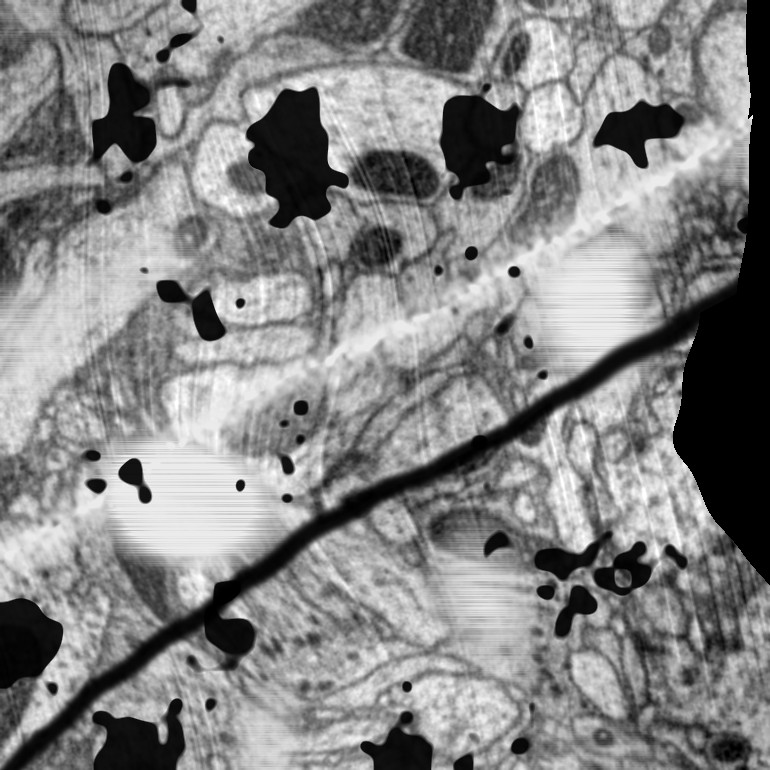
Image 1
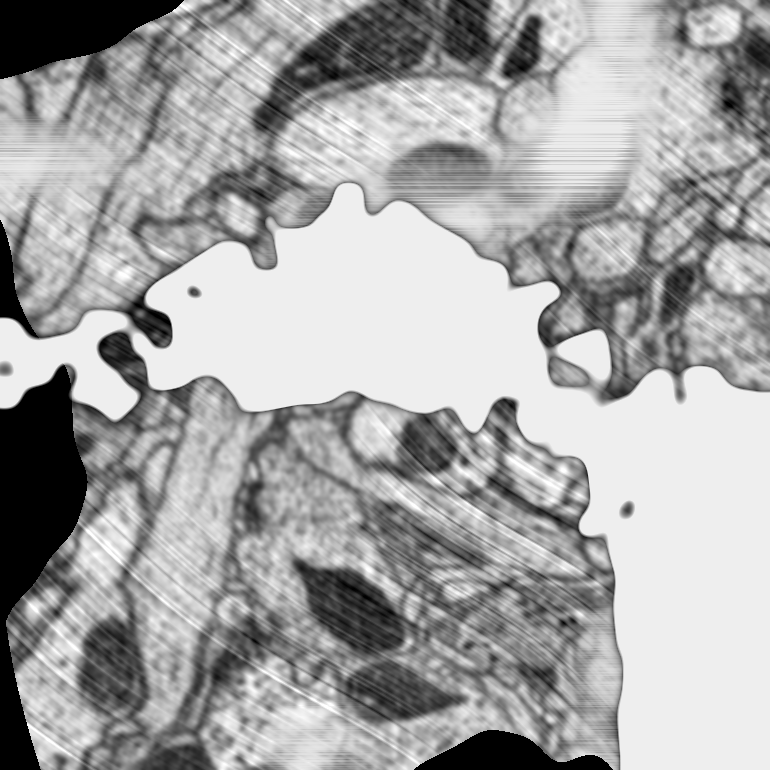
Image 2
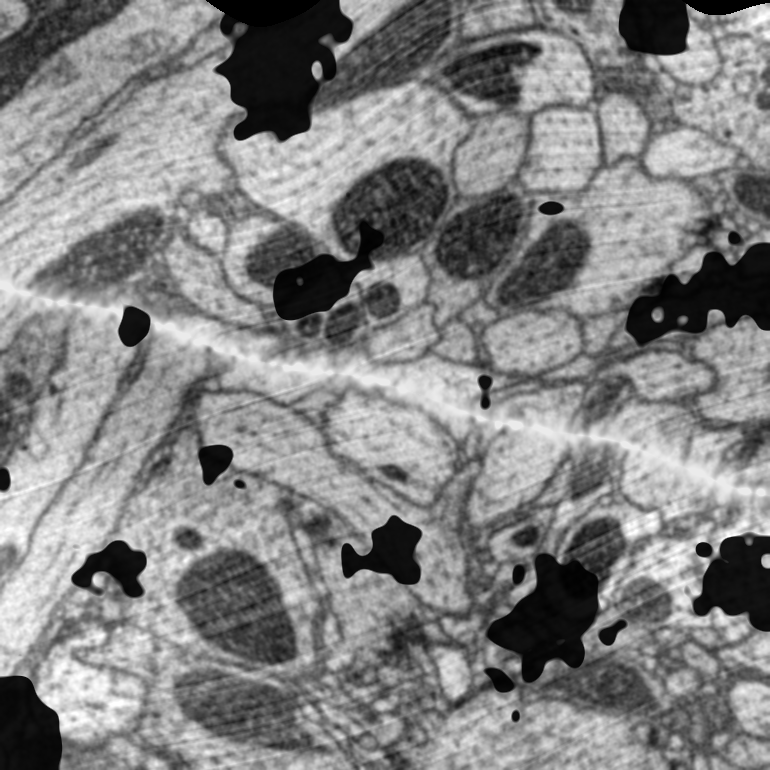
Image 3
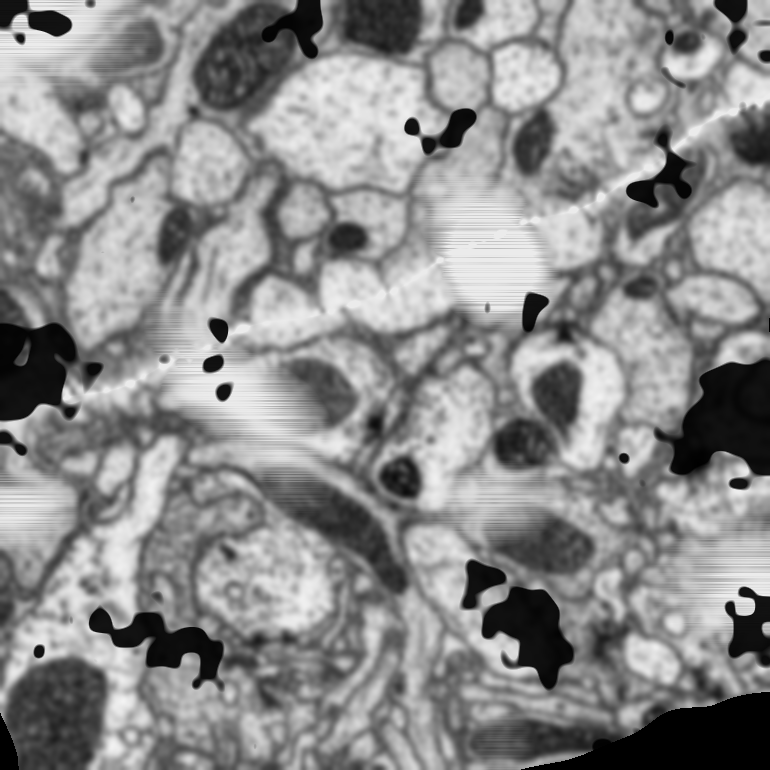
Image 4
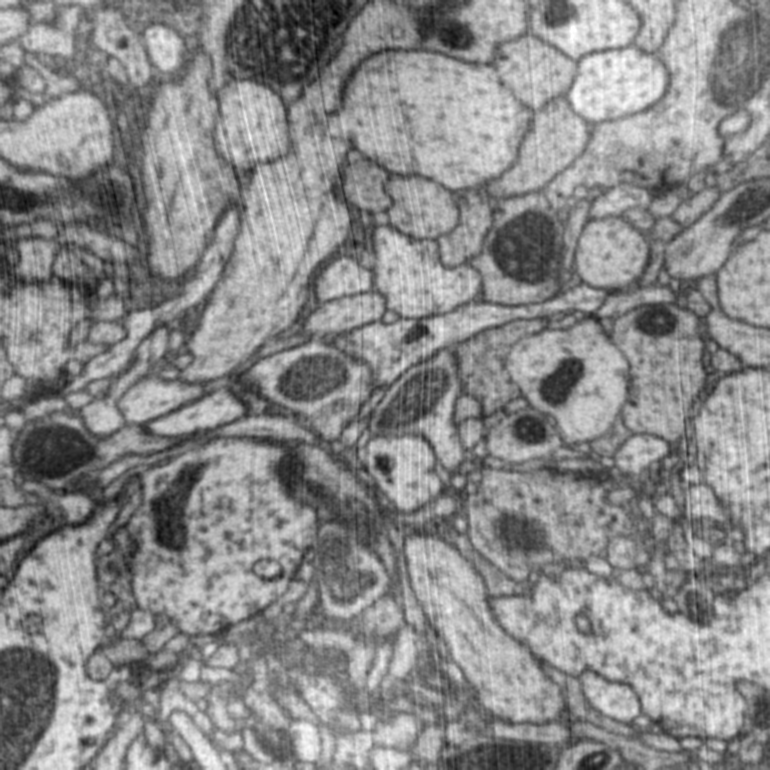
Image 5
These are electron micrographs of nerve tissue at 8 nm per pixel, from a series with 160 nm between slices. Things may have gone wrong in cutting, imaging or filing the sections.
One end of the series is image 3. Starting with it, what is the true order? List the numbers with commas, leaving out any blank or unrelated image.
3, 2, 1, 4, 5

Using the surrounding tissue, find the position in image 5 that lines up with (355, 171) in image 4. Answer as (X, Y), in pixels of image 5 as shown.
(408, 167)

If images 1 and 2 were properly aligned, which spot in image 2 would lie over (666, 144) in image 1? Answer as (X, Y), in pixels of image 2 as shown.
(716, 38)

